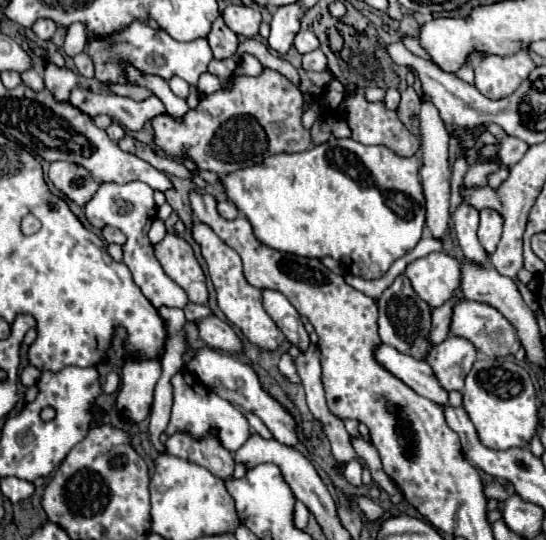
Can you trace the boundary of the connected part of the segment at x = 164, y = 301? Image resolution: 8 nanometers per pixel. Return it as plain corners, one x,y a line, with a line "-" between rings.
106,182
100,186
94,198
84,206
84,212
92,226
116,226
126,234
126,243
122,246
123,262
129,268
140,292
150,300
150,304
156,310
160,306
184,308
188,304
186,292
164,274
162,266
158,266
158,260
154,258
154,246
148,240
148,230
156,214
156,204
152,194
154,190
144,182
128,182
128,184

